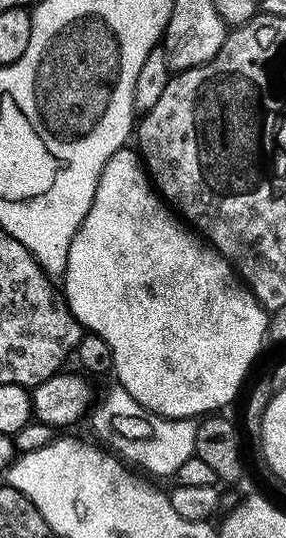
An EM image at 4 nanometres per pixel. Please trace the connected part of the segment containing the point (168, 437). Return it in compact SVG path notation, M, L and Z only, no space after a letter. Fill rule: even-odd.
M114 389L101 404L99 403L92 412L91 420L93 419L93 427L97 430L98 437L102 439L100 442L110 443L105 445L134 468L142 467L137 469L142 472L150 471L153 475L175 477L179 469L187 465L187 461L195 458L198 424L194 420L162 419L161 416L143 409L143 405L136 403L127 392L120 389Z

